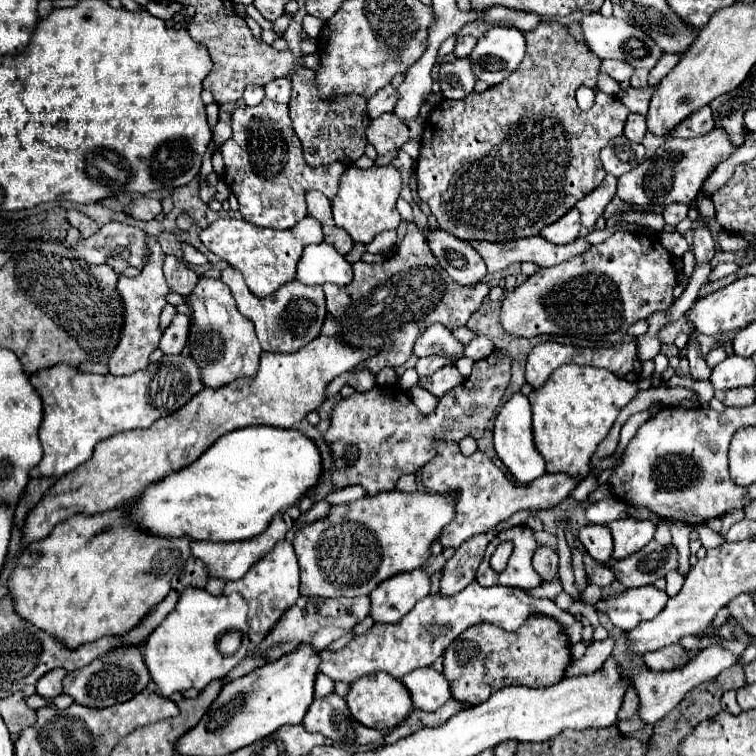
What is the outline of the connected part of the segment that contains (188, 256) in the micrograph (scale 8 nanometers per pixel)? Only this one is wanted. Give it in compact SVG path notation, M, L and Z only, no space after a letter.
M183 245L183 257L185 257L185 261L189 263L189 265L207 265L209 261L207 261L207 257L201 253L201 251L197 251L195 247L191 247L191 245Z

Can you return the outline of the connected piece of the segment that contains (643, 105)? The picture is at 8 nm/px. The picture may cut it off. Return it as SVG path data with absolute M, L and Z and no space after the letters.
M629 87L627 91L619 93L619 99L623 105L627 105L627 109L631 113L641 113L641 115L647 115L647 109L649 109L649 99L653 95L655 87L643 87L643 89L633 89Z

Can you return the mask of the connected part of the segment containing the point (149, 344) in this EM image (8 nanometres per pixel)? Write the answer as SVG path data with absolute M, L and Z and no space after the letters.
M153 253L145 269L137 277L119 277L117 291L125 303L125 327L121 333L121 341L109 359L109 373L113 375L133 375L149 365L149 355L157 349L161 331L159 331L159 315L167 305L165 295L169 291L163 277L163 255Z

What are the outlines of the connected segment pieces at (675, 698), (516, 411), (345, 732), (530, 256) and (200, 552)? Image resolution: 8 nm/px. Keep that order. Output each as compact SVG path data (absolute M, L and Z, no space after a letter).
M711 645L707 649L703 649L691 663L687 663L683 669L677 669L677 671L667 671L667 673L657 673L657 671L649 671L647 667L641 667L641 671L637 671L633 675L633 687L635 691L639 693L639 699L641 699L641 707L639 707L639 715L645 723L657 723L661 721L669 711L673 711L681 699L691 691L695 689L697 685L717 677L723 669L735 665L739 661L737 655L733 655L731 651L727 651L725 647L721 645Z
M521 391L513 393L509 397L509 401L499 409L499 415L497 415L495 427L493 427L493 445L495 445L495 451L497 451L499 459L503 461L503 465L509 469L509 473L519 483L527 485L527 483L535 481L537 477L541 477L541 473L545 473L545 461L537 453L537 449L533 445L533 427L531 427L529 399Z
M335 693L323 699L313 699L301 723L305 731L323 733L333 743L343 745L371 745L383 737L381 731L369 729L361 725L355 717L351 717L347 713L345 699Z
M527 237L511 243L487 243L487 241L473 243L471 241L471 245L481 253L489 273L497 273L509 267L511 263L523 263L523 261L535 263L541 269L553 267L561 261L583 255L591 247L591 243L581 237L567 245L555 245L543 237Z
M277 515L277 519L273 519L273 523L269 523L269 527L257 535L257 539L245 539L245 541L229 541L229 543L215 543L215 541L191 541L191 555L201 559L211 577L223 579L223 581L235 581L241 579L249 567L253 563L257 563L257 559L261 559L265 553L269 553L273 549L273 545L281 539L285 539L287 533L287 525L283 521L283 515Z

